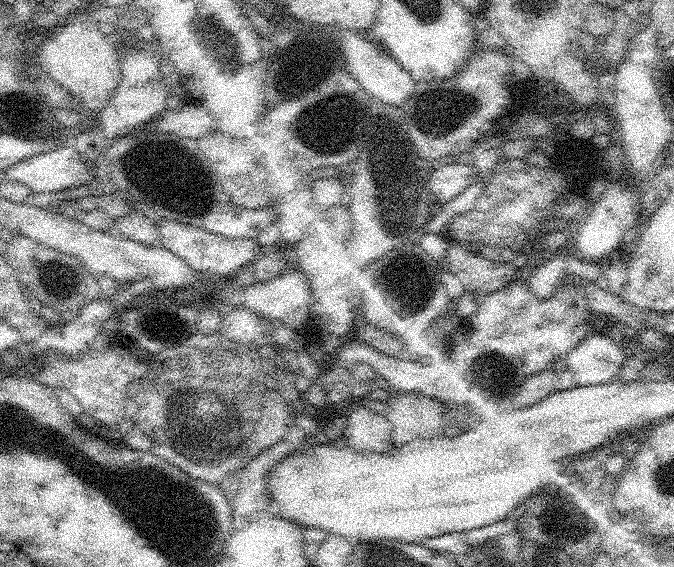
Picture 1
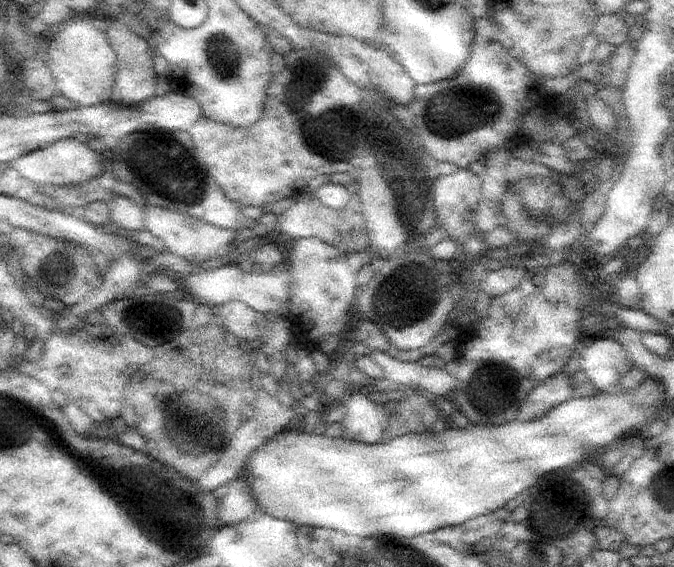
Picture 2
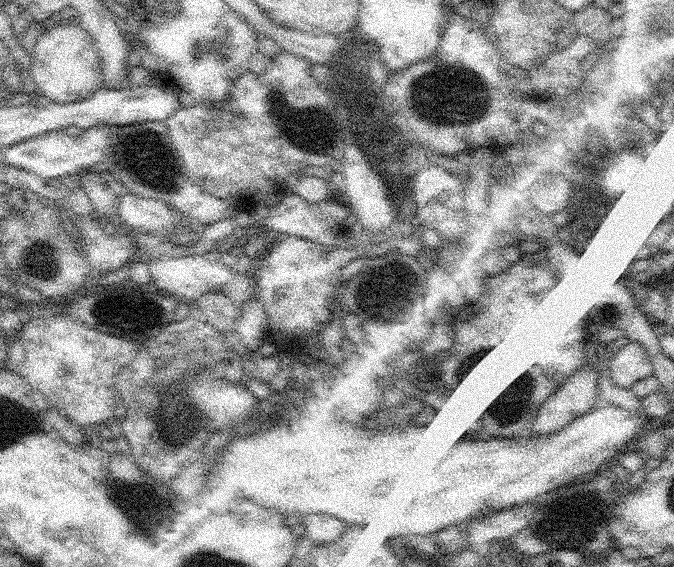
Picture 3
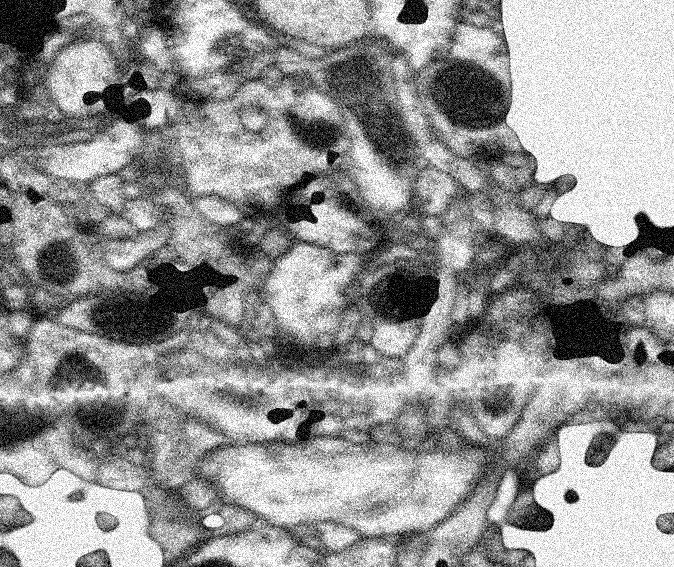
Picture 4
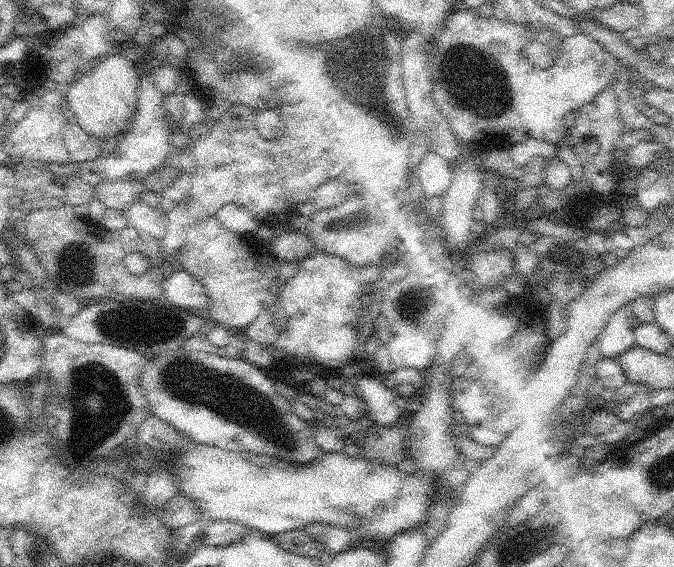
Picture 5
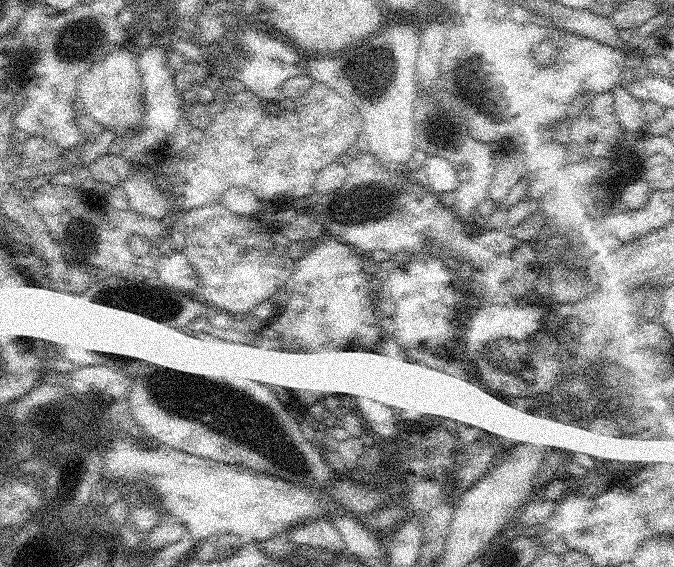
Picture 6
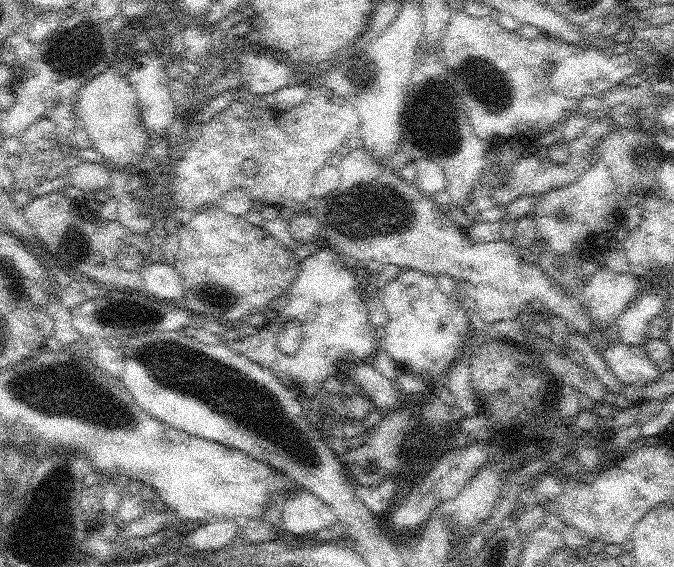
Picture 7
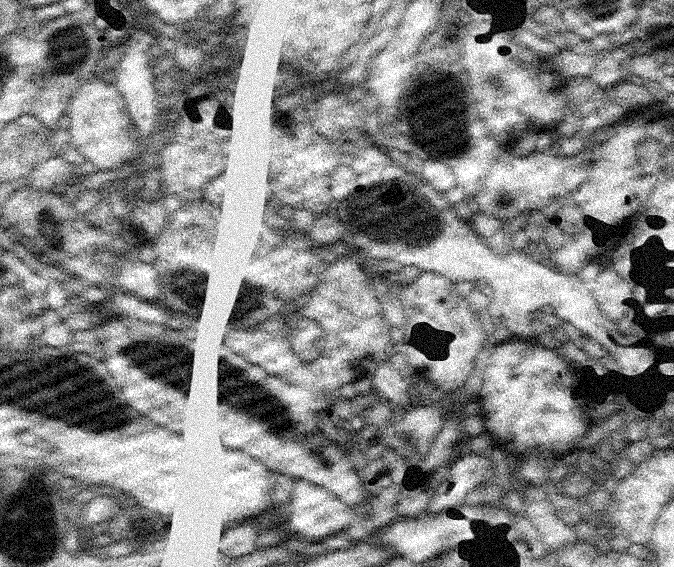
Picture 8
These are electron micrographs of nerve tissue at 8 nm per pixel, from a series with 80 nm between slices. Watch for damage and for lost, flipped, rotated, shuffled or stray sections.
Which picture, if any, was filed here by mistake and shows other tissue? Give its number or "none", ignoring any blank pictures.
none

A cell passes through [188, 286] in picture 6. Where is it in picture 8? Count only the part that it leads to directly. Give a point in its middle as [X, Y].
[140, 279]

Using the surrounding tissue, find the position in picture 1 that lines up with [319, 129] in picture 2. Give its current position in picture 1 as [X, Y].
[312, 122]

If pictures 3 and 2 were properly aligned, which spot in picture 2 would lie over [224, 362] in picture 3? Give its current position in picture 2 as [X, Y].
[245, 368]

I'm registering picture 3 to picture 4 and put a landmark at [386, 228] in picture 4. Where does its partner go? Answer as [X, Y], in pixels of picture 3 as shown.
[380, 226]

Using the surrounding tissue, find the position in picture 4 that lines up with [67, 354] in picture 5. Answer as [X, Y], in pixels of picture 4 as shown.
[53, 346]

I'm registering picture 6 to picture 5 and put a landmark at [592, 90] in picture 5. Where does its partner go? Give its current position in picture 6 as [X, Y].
[593, 87]

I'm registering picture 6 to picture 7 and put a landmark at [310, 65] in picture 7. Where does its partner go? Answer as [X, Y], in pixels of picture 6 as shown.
[317, 60]

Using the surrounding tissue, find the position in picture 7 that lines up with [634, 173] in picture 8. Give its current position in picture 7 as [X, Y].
[626, 171]

